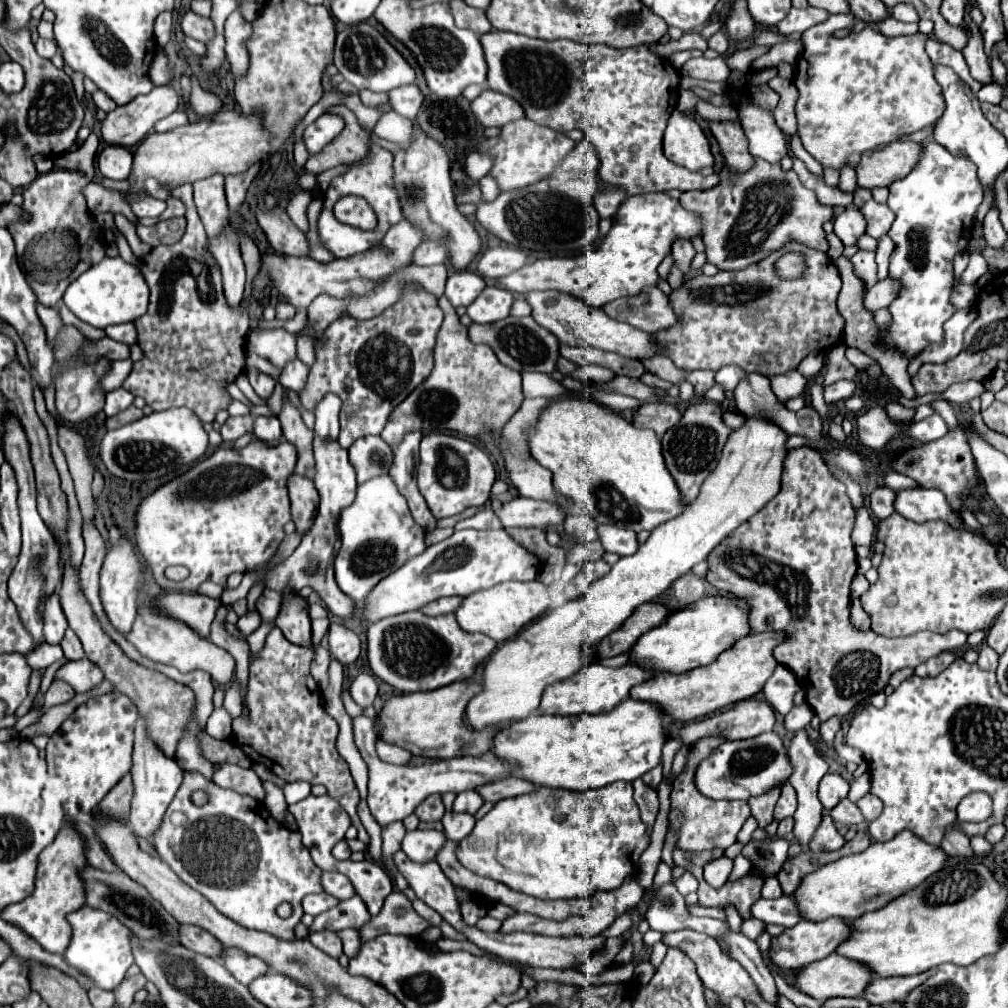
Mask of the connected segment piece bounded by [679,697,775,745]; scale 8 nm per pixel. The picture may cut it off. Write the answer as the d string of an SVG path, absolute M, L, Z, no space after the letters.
M751 697L707 719L699 719L699 721L691 721L683 725L679 729L679 737L685 745L691 745L703 735L713 735L713 733L727 735L729 741L749 739L765 731L771 731L773 723L775 723L773 707L761 699Z

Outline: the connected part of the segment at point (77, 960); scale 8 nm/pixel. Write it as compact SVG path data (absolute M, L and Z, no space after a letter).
M89 905L81 907L79 911L69 913L67 921L73 927L73 937L65 951L65 959L73 967L77 967L85 975L89 975L97 983L97 987L113 991L123 981L127 969L133 965L133 955L131 955L133 931L129 927L125 927L113 915L107 915L105 911L89 907Z

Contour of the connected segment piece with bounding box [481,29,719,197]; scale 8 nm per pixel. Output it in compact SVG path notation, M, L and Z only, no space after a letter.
M489 31L481 37L485 63L487 63L487 85L493 91L513 97L523 109L527 119L567 133L571 129L581 129L585 139L589 139L599 157L597 171L597 193L605 189L621 189L625 195L653 193L653 191L689 191L707 189L719 181L719 175L703 177L681 165L675 165L663 155L661 139L671 111L677 105L679 93L679 71L667 61L649 51L649 45L615 49L609 45L587 45L579 41L543 41L525 37L519 33Z

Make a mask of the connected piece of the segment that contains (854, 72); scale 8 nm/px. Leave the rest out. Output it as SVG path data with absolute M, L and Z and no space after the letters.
M823 21L807 29L801 41L805 49L795 65L795 87L799 91L795 103L797 129L803 147L823 167L839 169L845 163L855 167L863 151L897 141L905 133L925 129L933 125L935 119L939 119L939 115L943 113L943 95L939 95L939 83L935 83L935 77L931 75L931 59L927 59L925 53L927 35L915 33L907 37L885 37L867 25L859 33L837 39L833 37L833 29L829 31L827 21Z

